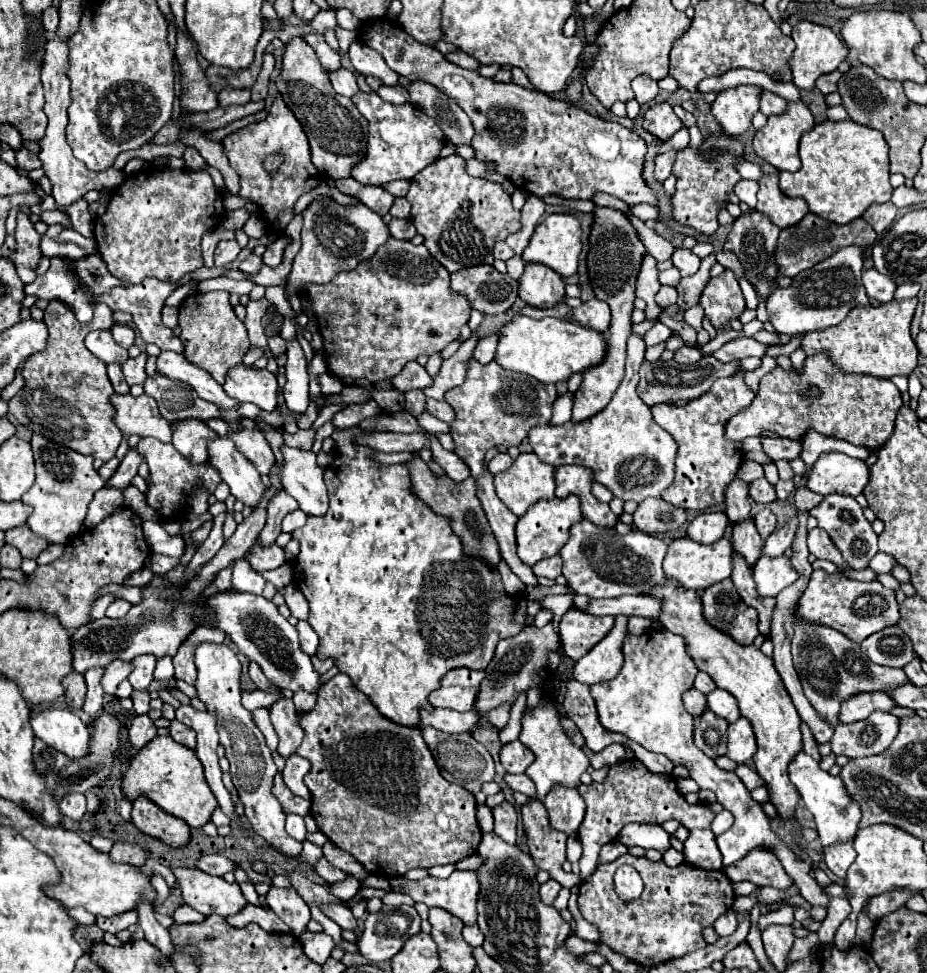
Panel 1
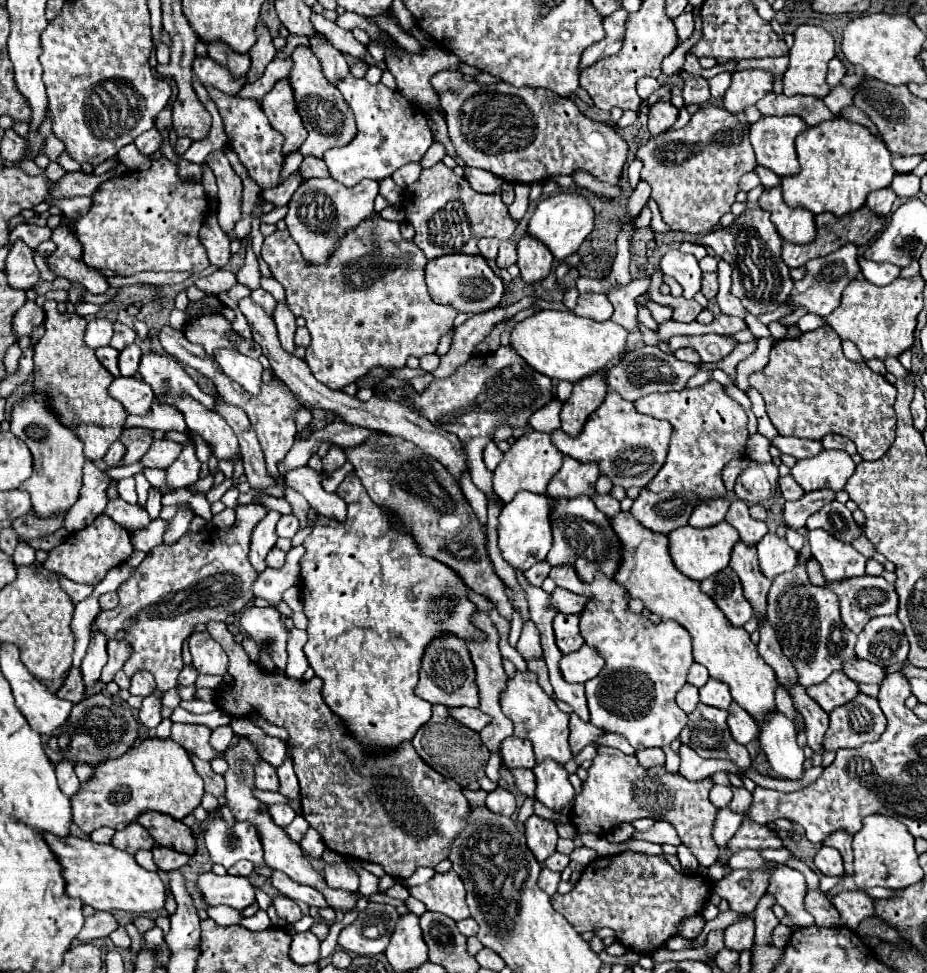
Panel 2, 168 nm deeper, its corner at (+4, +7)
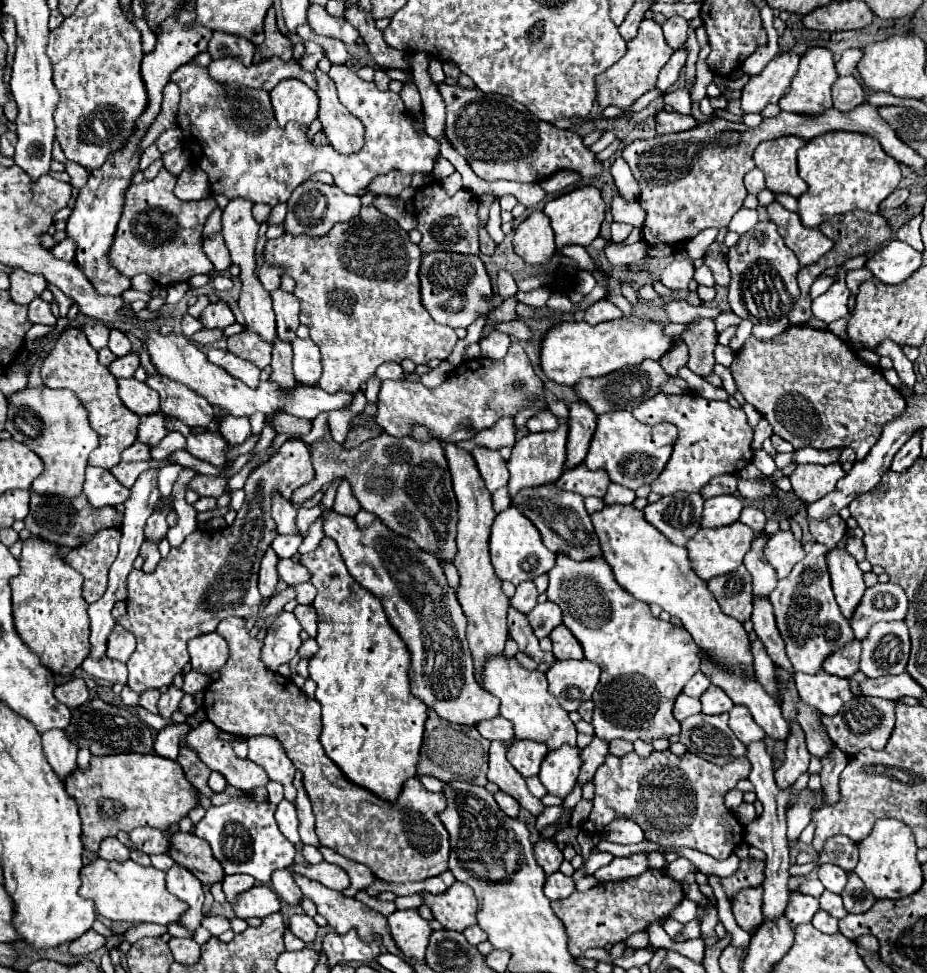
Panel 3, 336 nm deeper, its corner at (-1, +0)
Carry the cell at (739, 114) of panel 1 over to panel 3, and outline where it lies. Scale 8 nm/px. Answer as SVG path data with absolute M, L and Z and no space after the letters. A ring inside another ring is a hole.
M794 51L776 55L760 75L750 77L742 89L742 111L760 113L768 103L778 103L790 89L800 57Z

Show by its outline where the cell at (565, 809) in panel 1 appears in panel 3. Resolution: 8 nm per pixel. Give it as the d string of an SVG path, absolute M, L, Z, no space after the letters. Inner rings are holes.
M560 747L558 751L550 751L540 767L540 781L548 789L548 793L556 797L566 797L578 779L582 767L580 749L578 747Z

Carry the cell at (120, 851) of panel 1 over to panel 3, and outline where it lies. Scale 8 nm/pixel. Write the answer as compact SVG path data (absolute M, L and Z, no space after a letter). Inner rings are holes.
M138 827L130 833L130 839L138 845L138 851L144 851L146 855L168 853L168 849L170 849L170 831Z

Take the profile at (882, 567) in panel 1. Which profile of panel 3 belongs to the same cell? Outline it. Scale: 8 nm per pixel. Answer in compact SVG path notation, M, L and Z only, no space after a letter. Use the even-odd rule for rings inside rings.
M846 537L846 551L856 559L856 561L864 561L864 543L862 539L856 537Z

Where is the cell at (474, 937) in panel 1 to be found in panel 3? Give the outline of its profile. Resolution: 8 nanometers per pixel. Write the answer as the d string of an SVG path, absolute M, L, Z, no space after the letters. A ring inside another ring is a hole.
M478 925L464 929L464 937L466 937L468 943L472 943L472 945L478 945L478 943L482 943L482 941L488 939L488 935L486 935Z

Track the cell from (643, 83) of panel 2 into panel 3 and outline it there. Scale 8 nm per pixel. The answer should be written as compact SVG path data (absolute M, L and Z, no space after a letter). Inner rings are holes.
M676 89L668 95L664 95L664 101L668 105L672 105L674 111L680 111L680 113L688 113L688 109L690 109L690 95L686 89Z

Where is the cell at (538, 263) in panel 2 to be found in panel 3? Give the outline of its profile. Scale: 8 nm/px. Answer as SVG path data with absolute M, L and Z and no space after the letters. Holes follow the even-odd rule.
M534 211L514 229L514 251L526 263L546 263L554 253L554 233L542 211Z

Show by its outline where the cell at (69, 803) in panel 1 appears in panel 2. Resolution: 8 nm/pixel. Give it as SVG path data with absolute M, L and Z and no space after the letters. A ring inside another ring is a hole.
M61 762L61 764L57 764L55 770L57 770L57 780L59 780L61 792L63 792L67 798L75 796L77 790L79 790L79 780L77 780L77 776L75 776L75 772L73 772L73 764Z

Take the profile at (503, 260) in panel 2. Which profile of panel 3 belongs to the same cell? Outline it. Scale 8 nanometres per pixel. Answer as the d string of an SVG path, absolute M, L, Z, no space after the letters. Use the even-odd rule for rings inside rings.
M502 269L502 271L498 273L498 287L496 287L496 295L498 295L498 297L502 297L502 299L506 299L506 297L514 295L516 291L518 291L518 287L516 287L516 283L514 283L512 275L510 275L506 269Z

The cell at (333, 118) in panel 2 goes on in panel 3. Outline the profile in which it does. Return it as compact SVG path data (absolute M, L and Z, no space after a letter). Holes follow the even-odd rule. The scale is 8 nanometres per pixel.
M316 69L314 75L318 79L318 97L320 97L318 119L322 121L324 135L338 153L356 153L358 149L364 147L364 127L360 119L354 117L338 101L334 81L326 73Z

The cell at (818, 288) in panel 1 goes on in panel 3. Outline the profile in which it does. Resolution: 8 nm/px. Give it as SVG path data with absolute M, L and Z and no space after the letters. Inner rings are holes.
M840 271L838 281L824 295L812 301L812 313L822 321L832 323L848 313L848 299L850 299L850 291L844 283L844 271Z

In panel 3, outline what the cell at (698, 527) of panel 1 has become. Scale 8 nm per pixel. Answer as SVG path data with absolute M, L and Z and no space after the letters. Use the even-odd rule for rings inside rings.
M736 495L710 497L710 499L704 501L702 527L724 527L724 525L730 525L730 523L738 521L742 509L744 509L744 503Z

